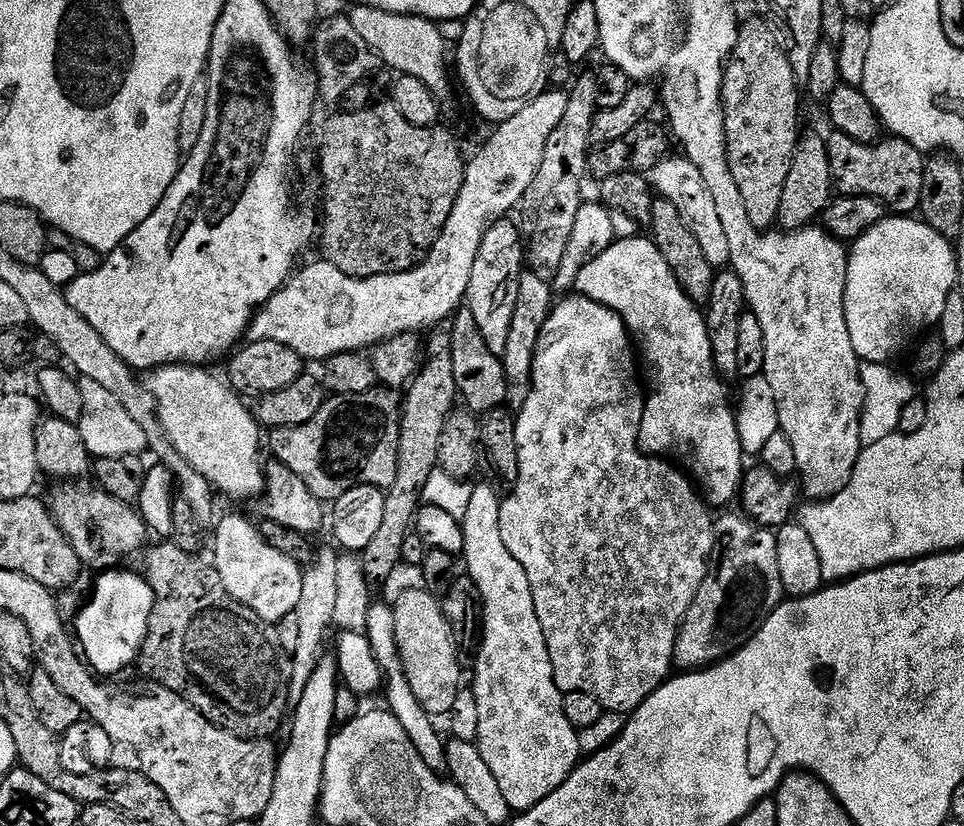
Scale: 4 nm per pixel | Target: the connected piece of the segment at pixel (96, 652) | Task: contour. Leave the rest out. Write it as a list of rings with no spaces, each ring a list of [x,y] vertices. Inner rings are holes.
[[[112,568],[106,571],[103,571],[99,576],[101,576],[97,582],[96,586],[94,588],[94,594],[88,603],[88,601],[79,609],[79,612],[77,613],[78,618],[76,620],[76,628],[74,624],[74,632],[79,644],[79,647],[81,648],[83,657],[85,658],[85,661],[89,664],[89,667],[97,674],[103,677],[108,678],[108,675],[110,674],[116,674],[120,671],[122,671],[124,668],[128,667],[131,663],[132,665],[139,659],[140,650],[143,646],[146,638],[146,634],[149,630],[149,620],[150,620],[150,614],[153,613],[153,603],[156,601],[156,595],[151,586],[149,586],[147,579],[141,574],[134,574],[132,572],[126,572],[124,570],[118,570],[119,568]]]

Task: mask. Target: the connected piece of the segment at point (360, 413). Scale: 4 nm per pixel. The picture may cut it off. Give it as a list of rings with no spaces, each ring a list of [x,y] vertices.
[[[377,386],[371,388],[366,394],[354,394],[353,396],[337,396],[329,395],[325,399],[322,410],[318,410],[318,414],[314,414],[314,418],[310,418],[310,422],[306,422],[297,428],[274,428],[271,429],[269,438],[267,437],[266,444],[272,447],[272,452],[279,463],[285,464],[290,470],[294,470],[294,474],[298,474],[298,478],[302,478],[302,482],[306,482],[306,486],[310,490],[310,494],[314,494],[318,499],[325,502],[338,501],[344,494],[355,487],[371,486],[386,490],[394,482],[394,474],[398,474],[398,434],[400,433],[400,409],[401,401],[396,400],[388,392],[383,392],[383,387]]]

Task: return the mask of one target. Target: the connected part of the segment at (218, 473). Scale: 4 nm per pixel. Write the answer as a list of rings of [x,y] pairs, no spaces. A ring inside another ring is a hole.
[[[168,364],[164,368],[149,371],[146,376],[148,393],[156,403],[156,413],[160,419],[160,429],[164,431],[164,437],[172,443],[174,450],[206,482],[210,482],[217,493],[225,492],[228,496],[237,496],[240,500],[248,500],[251,496],[259,497],[266,488],[266,468],[260,465],[260,444],[262,448],[262,429],[256,423],[255,415],[250,411],[243,399],[233,392],[231,387],[223,379],[208,373],[204,366],[189,366],[187,364]]]

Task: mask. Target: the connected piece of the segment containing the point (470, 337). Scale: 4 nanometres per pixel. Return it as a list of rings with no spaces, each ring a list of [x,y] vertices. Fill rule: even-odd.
[[[461,307],[451,317],[450,331],[454,358],[454,382],[463,407],[475,414],[483,414],[501,407],[508,398],[504,362],[501,357],[491,352],[490,346],[486,346],[486,341],[482,339],[482,330],[478,330],[478,322],[474,322],[474,314],[470,314],[468,307]]]

